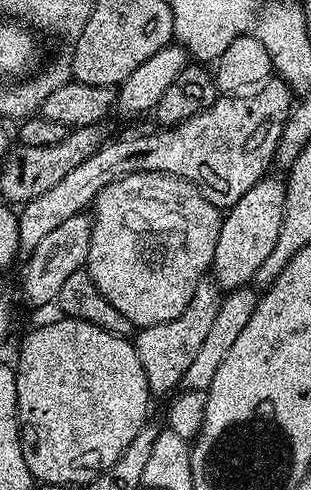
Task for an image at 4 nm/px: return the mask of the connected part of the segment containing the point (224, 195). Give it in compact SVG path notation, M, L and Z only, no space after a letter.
M269 80L259 88L245 93L243 96L220 96L210 108L198 112L198 116L190 116L190 120L180 122L171 128L157 129L157 134L140 134L137 138L120 138L117 142L105 141L104 145L90 156L90 160L82 160L78 168L74 168L63 180L58 180L54 188L42 192L42 196L34 196L34 200L23 203L18 210L18 240L20 249L30 252L42 244L45 236L50 236L54 228L59 228L70 216L85 213L95 203L97 196L110 184L122 180L131 174L142 172L158 172L193 182L202 196L210 200L218 208L227 208L238 204L260 178L269 173L268 165L273 165L278 140L282 136L282 128L286 124L294 105L294 91L283 80Z

